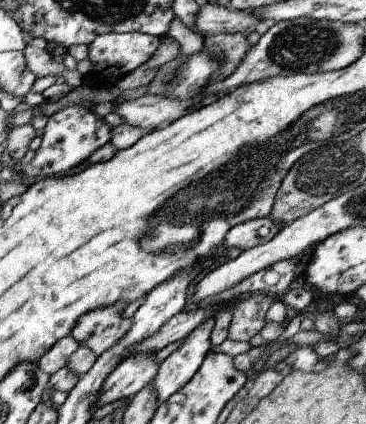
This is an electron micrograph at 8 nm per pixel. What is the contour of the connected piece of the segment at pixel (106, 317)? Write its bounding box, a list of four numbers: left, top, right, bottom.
[72,307,132,356]

